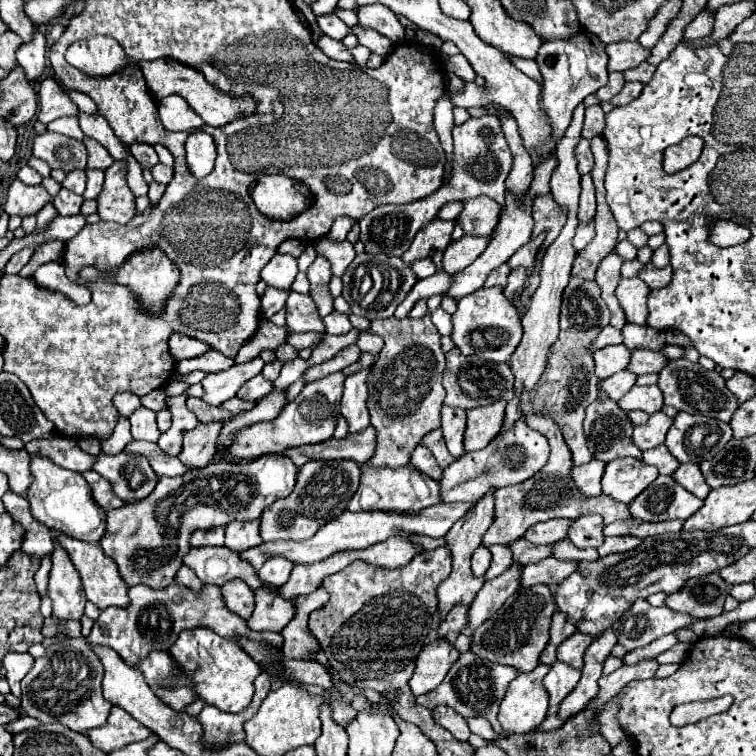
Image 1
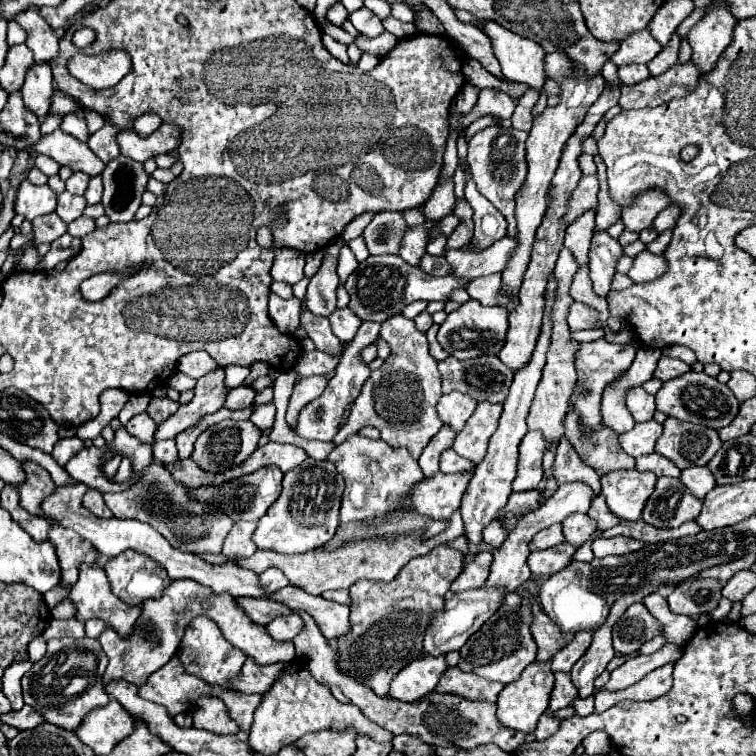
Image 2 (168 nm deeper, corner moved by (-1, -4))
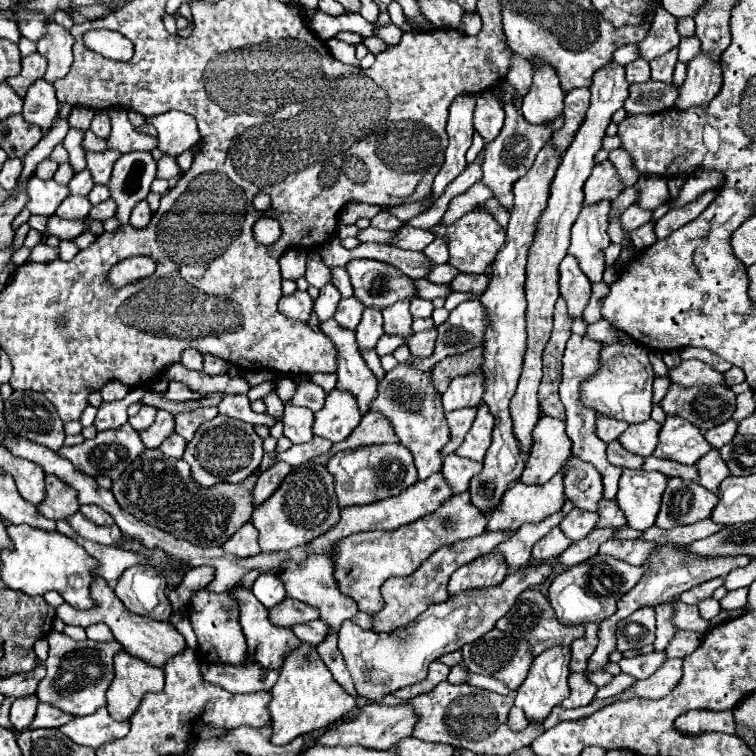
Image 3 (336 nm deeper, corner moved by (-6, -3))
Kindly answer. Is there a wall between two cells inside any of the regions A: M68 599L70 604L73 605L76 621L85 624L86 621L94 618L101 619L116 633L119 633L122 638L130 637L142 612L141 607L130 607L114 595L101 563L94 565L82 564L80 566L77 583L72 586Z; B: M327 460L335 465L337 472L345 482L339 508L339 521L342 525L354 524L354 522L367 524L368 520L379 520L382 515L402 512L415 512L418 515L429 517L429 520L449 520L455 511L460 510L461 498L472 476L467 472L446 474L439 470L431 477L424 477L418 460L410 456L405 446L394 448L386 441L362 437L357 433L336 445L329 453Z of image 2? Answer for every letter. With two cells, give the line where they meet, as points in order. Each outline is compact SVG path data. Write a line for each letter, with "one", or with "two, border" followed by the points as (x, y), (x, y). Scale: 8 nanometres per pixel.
A: one
B: two, border (424, 477), (418, 480), (400, 498), (399, 505), (395, 510), (396, 512)

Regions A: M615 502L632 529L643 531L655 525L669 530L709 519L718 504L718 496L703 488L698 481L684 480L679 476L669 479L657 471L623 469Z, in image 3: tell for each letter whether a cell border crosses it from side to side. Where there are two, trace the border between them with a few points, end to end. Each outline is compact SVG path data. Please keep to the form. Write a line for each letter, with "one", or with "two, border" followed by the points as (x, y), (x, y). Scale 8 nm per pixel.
A: two, border (669, 479), (661, 493), (660, 505), (654, 521), (655, 524)

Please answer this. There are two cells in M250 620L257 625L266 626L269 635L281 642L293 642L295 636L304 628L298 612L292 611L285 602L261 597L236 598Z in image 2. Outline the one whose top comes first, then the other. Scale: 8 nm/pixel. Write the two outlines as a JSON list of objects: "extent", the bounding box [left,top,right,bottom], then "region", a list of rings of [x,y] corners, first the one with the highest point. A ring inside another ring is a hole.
[{"extent":[236,597,294,626],"region":[[[241,597],[236,598],[236,601],[250,620],[261,626],[266,626],[270,621],[276,620],[277,617],[294,613],[288,605],[285,605],[285,602],[274,601],[265,597]]]},{"extent":[266,612,304,642],"region":[[[298,612],[291,613],[288,616],[277,617],[266,625],[269,635],[273,639],[281,642],[293,642],[295,636],[304,628],[304,622]]]}]

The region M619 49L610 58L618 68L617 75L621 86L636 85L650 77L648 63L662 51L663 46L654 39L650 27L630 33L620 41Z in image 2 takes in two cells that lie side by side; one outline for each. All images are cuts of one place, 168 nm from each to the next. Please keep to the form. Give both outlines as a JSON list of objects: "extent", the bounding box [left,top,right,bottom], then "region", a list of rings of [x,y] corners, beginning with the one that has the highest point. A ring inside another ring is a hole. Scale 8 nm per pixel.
[{"extent":[610,26,663,68],"region":[[[649,26],[642,31],[630,33],[620,43],[619,49],[610,58],[617,68],[629,64],[648,64],[663,49],[654,39]]]},{"extent":[617,64,650,86],"region":[[[629,64],[619,67],[617,75],[621,86],[630,86],[645,81],[650,77],[650,71],[648,64]]]}]

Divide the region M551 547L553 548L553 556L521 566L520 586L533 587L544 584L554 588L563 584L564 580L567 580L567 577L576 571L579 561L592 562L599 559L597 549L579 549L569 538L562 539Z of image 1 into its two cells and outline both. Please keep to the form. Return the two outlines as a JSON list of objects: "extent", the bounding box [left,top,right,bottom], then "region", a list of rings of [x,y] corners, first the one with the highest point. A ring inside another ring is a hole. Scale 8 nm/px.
[{"extent":[553,538,599,561],"region":[[[567,538],[554,543],[553,556],[564,560],[594,561],[599,559],[598,550],[594,548],[579,549]]]},{"extent":[520,556,578,588],"region":[[[557,556],[546,557],[536,563],[521,566],[520,586],[533,587],[544,584],[554,588],[563,584],[564,580],[567,580],[567,577],[577,568],[578,561],[564,560]]]}]

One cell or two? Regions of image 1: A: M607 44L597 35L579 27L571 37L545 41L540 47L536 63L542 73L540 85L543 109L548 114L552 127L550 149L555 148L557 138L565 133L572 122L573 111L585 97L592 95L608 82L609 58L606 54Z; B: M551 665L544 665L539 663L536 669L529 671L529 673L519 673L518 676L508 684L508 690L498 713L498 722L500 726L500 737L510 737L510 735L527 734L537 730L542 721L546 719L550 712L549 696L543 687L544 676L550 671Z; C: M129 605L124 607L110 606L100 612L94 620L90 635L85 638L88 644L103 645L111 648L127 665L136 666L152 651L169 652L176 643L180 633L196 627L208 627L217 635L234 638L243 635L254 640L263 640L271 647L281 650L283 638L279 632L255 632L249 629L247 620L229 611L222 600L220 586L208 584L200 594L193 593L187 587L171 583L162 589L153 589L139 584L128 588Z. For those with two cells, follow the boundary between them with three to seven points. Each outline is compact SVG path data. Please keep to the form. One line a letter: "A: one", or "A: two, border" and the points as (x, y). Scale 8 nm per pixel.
A: one
B: one
C: one

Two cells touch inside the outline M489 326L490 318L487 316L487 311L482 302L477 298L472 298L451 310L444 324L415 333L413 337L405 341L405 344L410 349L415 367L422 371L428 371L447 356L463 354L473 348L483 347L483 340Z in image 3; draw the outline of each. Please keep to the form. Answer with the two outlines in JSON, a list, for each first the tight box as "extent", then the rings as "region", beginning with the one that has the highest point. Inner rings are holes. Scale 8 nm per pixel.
[{"extent":[413,298,490,371],"region":[[[472,298],[450,311],[449,317],[438,327],[436,346],[430,357],[413,358],[415,367],[422,371],[432,369],[447,356],[463,354],[473,348],[483,347],[490,318],[482,302]]]},{"extent":[405,328,437,358],"region":[[[431,328],[430,330],[415,333],[408,341],[405,341],[405,344],[410,349],[412,358],[430,357],[434,353],[436,340],[437,330]]]}]

